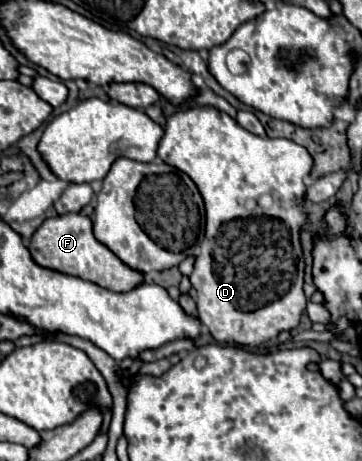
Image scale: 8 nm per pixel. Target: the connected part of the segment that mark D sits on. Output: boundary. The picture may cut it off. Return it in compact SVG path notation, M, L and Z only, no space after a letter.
M193 106L193 108L187 108L187 110L177 110L175 114L171 114L163 126L165 134L159 142L159 148L157 148L157 156L185 172L199 188L203 200L205 200L205 206L207 206L207 216L205 216L205 238L203 242L197 246L195 254L197 254L197 262L195 262L195 268L193 268L193 274L189 276L191 278L191 284L195 286L197 290L197 310L199 310L199 320L209 328L211 336L219 342L219 344L229 344L229 346L243 346L243 348L255 348L275 336L279 336L279 332L283 330L293 330L297 324L299 324L299 318L305 310L305 294L303 294L303 252L301 252L301 244L299 244L299 228L303 226L305 222L305 214L299 206L303 194L305 194L305 184L303 184L303 178L309 174L311 170L311 164L313 160L309 158L309 152L287 140L287 138L261 138L261 136L255 136L251 132L247 132L245 128L241 128L229 114L225 112L219 112L217 108L211 108L211 106Z

